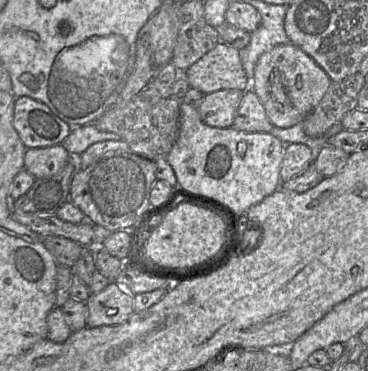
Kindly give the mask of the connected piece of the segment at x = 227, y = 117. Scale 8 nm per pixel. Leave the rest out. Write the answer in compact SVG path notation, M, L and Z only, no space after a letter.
M223 89L206 94L197 107L201 120L211 127L231 127L240 106L243 92Z

